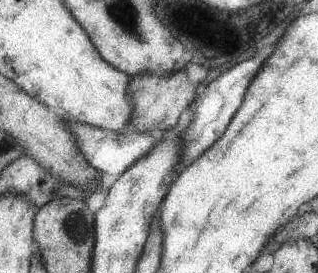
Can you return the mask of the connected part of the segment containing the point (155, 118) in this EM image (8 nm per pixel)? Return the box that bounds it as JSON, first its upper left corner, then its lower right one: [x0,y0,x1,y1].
[128,69,198,131]

